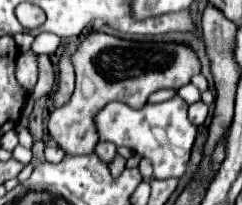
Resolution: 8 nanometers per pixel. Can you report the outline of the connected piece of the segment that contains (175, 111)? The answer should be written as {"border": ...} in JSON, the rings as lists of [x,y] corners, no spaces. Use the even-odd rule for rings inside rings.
{"border":[[[178,95],[158,105],[148,103],[138,111],[118,101],[108,103],[106,109],[96,115],[96,127],[100,141],[112,141],[116,147],[128,147],[134,153],[148,157],[154,165],[156,179],[182,177],[196,139],[196,127],[188,121],[188,105]]]}

